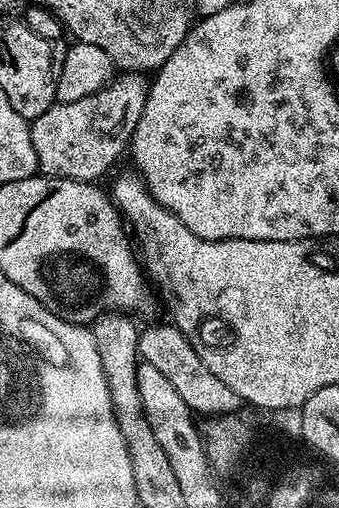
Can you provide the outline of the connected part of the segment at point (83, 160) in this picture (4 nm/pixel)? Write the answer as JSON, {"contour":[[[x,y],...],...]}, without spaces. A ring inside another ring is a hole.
{"contour":[[[118,73],[106,86],[99,88],[91,96],[83,96],[83,100],[70,102],[54,102],[43,116],[32,119],[33,143],[37,152],[37,165],[40,173],[54,178],[70,178],[76,182],[96,183],[108,172],[109,166],[117,162],[121,153],[130,149],[133,133],[139,124],[139,116],[143,116],[145,101],[149,95],[150,83],[145,82],[141,74]]]}

